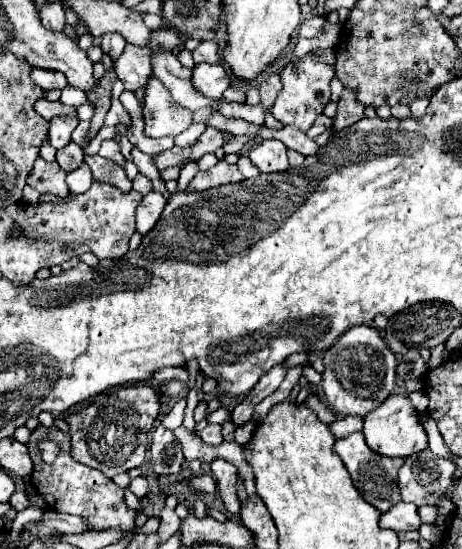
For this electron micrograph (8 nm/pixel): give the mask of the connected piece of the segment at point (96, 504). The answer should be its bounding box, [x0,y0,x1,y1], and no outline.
[27,426,135,532]

